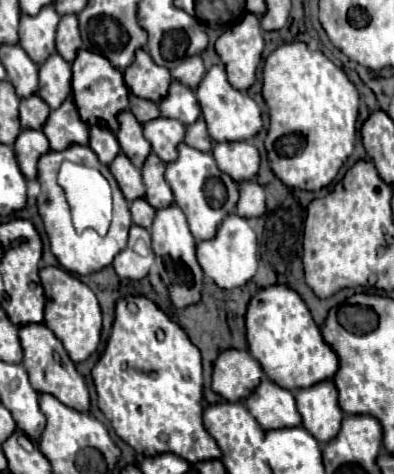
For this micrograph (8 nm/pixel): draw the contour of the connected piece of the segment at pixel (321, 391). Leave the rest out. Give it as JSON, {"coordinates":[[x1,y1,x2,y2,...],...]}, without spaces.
{"coordinates":[[331,379,295,393,303,427,321,443,329,443,341,429,343,411,337,403,337,387]]}

